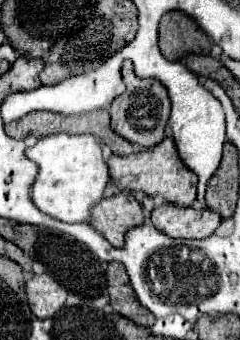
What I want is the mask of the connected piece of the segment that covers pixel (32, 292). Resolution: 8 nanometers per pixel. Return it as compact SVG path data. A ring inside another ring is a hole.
M41 274L41 276L33 276L27 286L27 302L31 312L39 318L53 318L65 304L67 298L67 290L49 274Z

